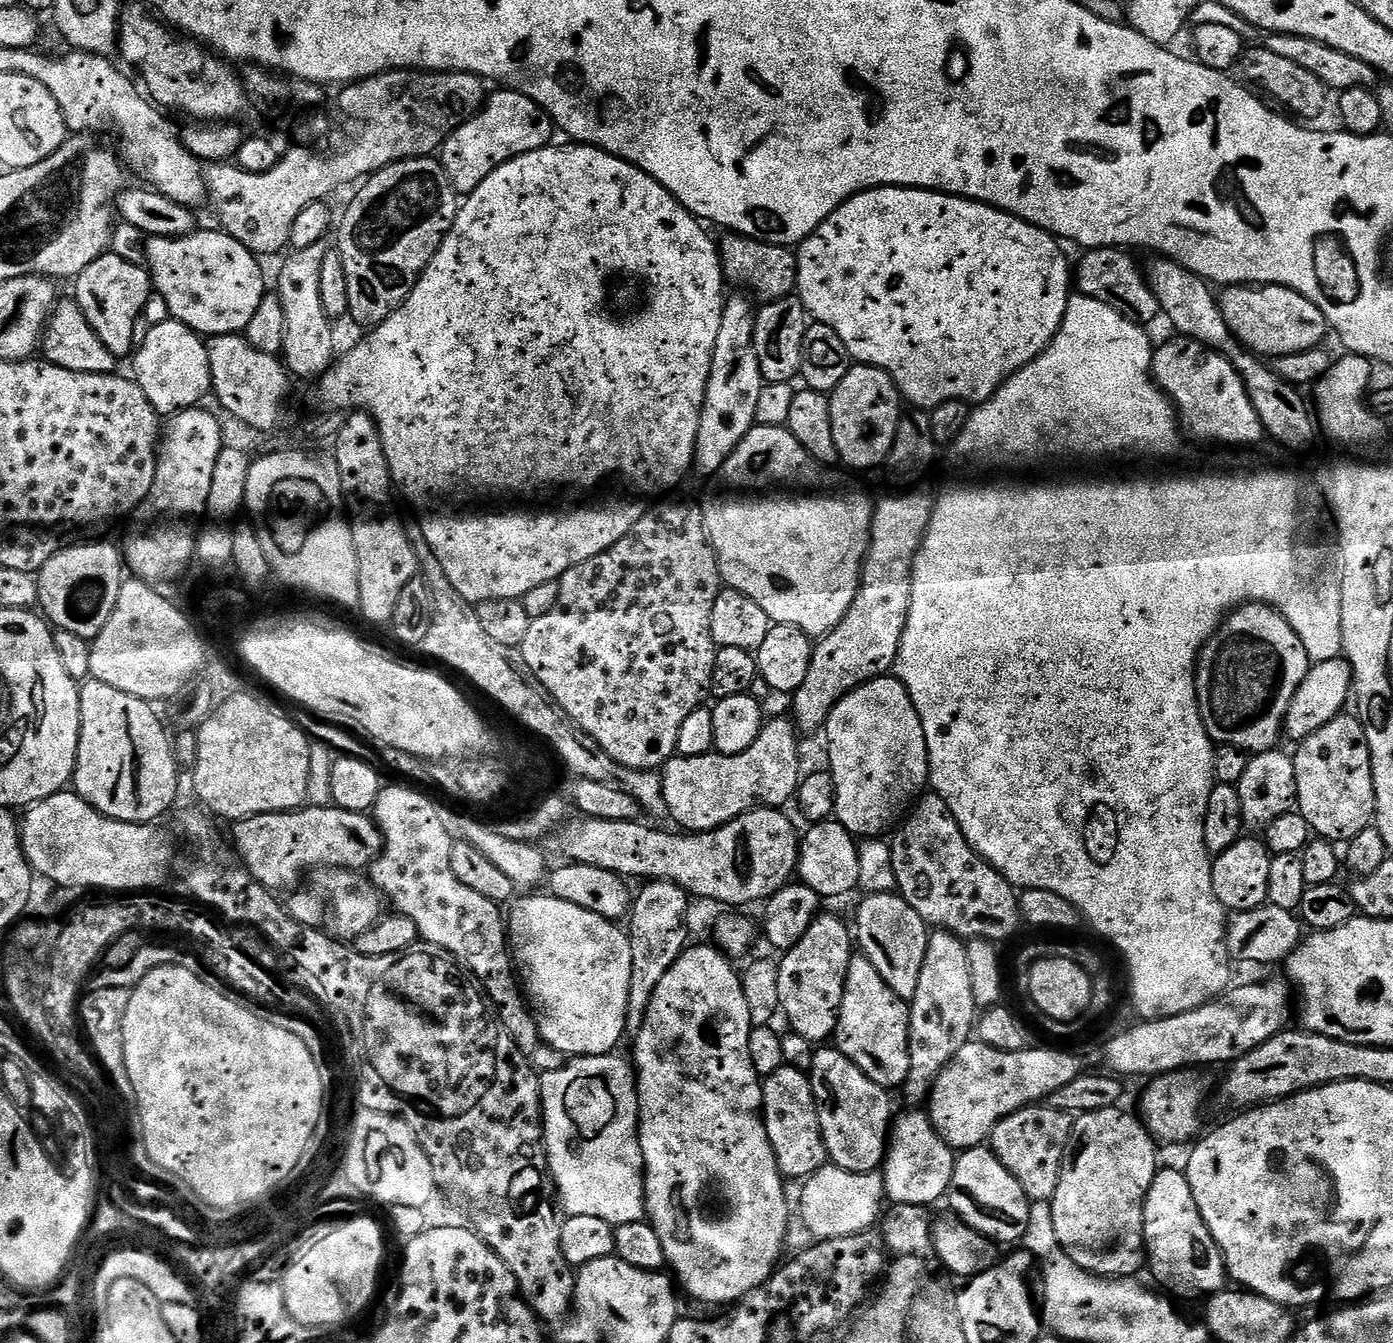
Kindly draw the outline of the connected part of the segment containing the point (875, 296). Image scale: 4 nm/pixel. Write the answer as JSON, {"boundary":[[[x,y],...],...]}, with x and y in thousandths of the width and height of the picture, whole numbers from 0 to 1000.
{"boundary":[[[627,138],[609,147],[599,158],[596,159],[593,165],[587,168],[574,182],[571,214],[581,236],[585,241],[602,246],[602,252],[607,255],[612,269],[626,271],[639,278],[647,296],[651,300],[652,298],[655,300],[653,302],[660,305],[668,305],[680,298],[709,299],[724,281],[749,264],[764,243],[768,223],[767,211],[768,214],[771,206],[768,197],[767,200],[767,191],[761,184],[762,179],[750,170],[726,161],[718,155],[713,155],[711,152],[705,152],[703,149],[696,149],[693,146],[685,146],[682,143],[673,143],[668,140]]]}

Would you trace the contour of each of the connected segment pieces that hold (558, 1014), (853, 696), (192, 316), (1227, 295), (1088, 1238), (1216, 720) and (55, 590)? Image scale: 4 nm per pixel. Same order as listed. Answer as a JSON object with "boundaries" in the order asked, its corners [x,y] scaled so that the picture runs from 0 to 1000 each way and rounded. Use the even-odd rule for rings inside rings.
{"boundaries":[[[[388,666],[376,667],[372,670],[367,674],[368,680],[364,680],[363,697],[372,724],[373,721],[373,729],[378,747],[385,757],[385,763],[388,765],[388,775],[405,783],[409,788],[437,786],[441,781],[439,780],[449,771],[451,764],[454,722],[452,695],[449,692],[447,694],[444,687],[414,673],[402,670],[400,667]]],[[[642,503],[630,503],[607,517],[597,526],[594,533],[594,569],[600,586],[600,604],[599,610],[607,617],[613,618],[617,624],[629,624],[637,617],[640,604],[643,602],[643,593],[649,596],[657,584],[664,583],[667,577],[666,553],[662,541],[662,535],[656,526],[652,512]]],[[[141,171],[135,176],[111,176],[106,179],[106,194],[111,217],[115,217],[118,226],[121,229],[123,238],[131,238],[138,242],[144,250],[166,250],[177,245],[185,228],[190,223],[190,203],[187,200],[184,188],[160,171],[146,173]]],[[[905,211],[904,213],[882,213],[874,220],[876,231],[885,249],[899,263],[907,267],[930,264],[940,261],[950,255],[950,249],[954,247],[953,238],[946,231],[940,222],[932,219],[927,214],[922,214],[920,211]]],[[[806,824],[791,825],[785,828],[778,827],[772,832],[770,838],[770,846],[767,848],[767,856],[764,862],[764,870],[761,875],[761,879],[758,884],[758,888],[754,894],[755,898],[755,906],[757,907],[757,919],[760,919],[760,925],[762,929],[766,931],[769,938],[774,943],[777,943],[780,947],[786,947],[788,950],[800,952],[808,950],[810,952],[816,949],[816,946],[823,941],[823,930],[821,928],[821,896],[824,891],[826,883],[828,880],[831,872],[830,867],[831,850],[828,848],[824,839],[821,837],[818,830],[812,831],[810,828],[806,828]]],[[[904,448],[885,453],[864,477],[861,491],[859,492],[859,519],[868,548],[874,555],[889,555],[897,561],[915,558],[919,548],[920,551],[923,529],[926,529],[926,523],[932,511],[935,511],[940,497],[938,481],[932,475],[929,466],[917,453]]],[[[72,401],[44,407],[27,427],[27,450],[29,453],[32,452],[31,458],[41,468],[61,475],[69,474],[76,463],[79,463],[79,457],[82,457],[82,451],[85,451],[85,442],[90,431],[90,417],[87,409],[85,411],[82,406]]]]}

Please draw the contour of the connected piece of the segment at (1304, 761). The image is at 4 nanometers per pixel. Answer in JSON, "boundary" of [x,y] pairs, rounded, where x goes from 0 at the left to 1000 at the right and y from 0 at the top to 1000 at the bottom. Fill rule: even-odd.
{"boundary":[[[963,532],[952,538],[949,544],[933,552],[931,557],[933,558],[929,560],[932,603],[939,610],[943,620],[954,627],[967,627],[972,625],[986,613],[988,606],[988,586],[985,579],[985,562],[982,558],[982,550],[978,538],[973,532],[968,532]]]}

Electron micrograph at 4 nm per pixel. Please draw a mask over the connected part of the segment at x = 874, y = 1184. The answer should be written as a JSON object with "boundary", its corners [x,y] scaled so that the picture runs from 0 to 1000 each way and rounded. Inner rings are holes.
{"boundary":[[[594,865],[579,876],[576,884],[574,899],[577,902],[576,911],[592,922],[612,920],[613,918],[624,917],[628,912],[626,911],[632,908],[636,897],[635,876],[631,872],[611,873]]]}

